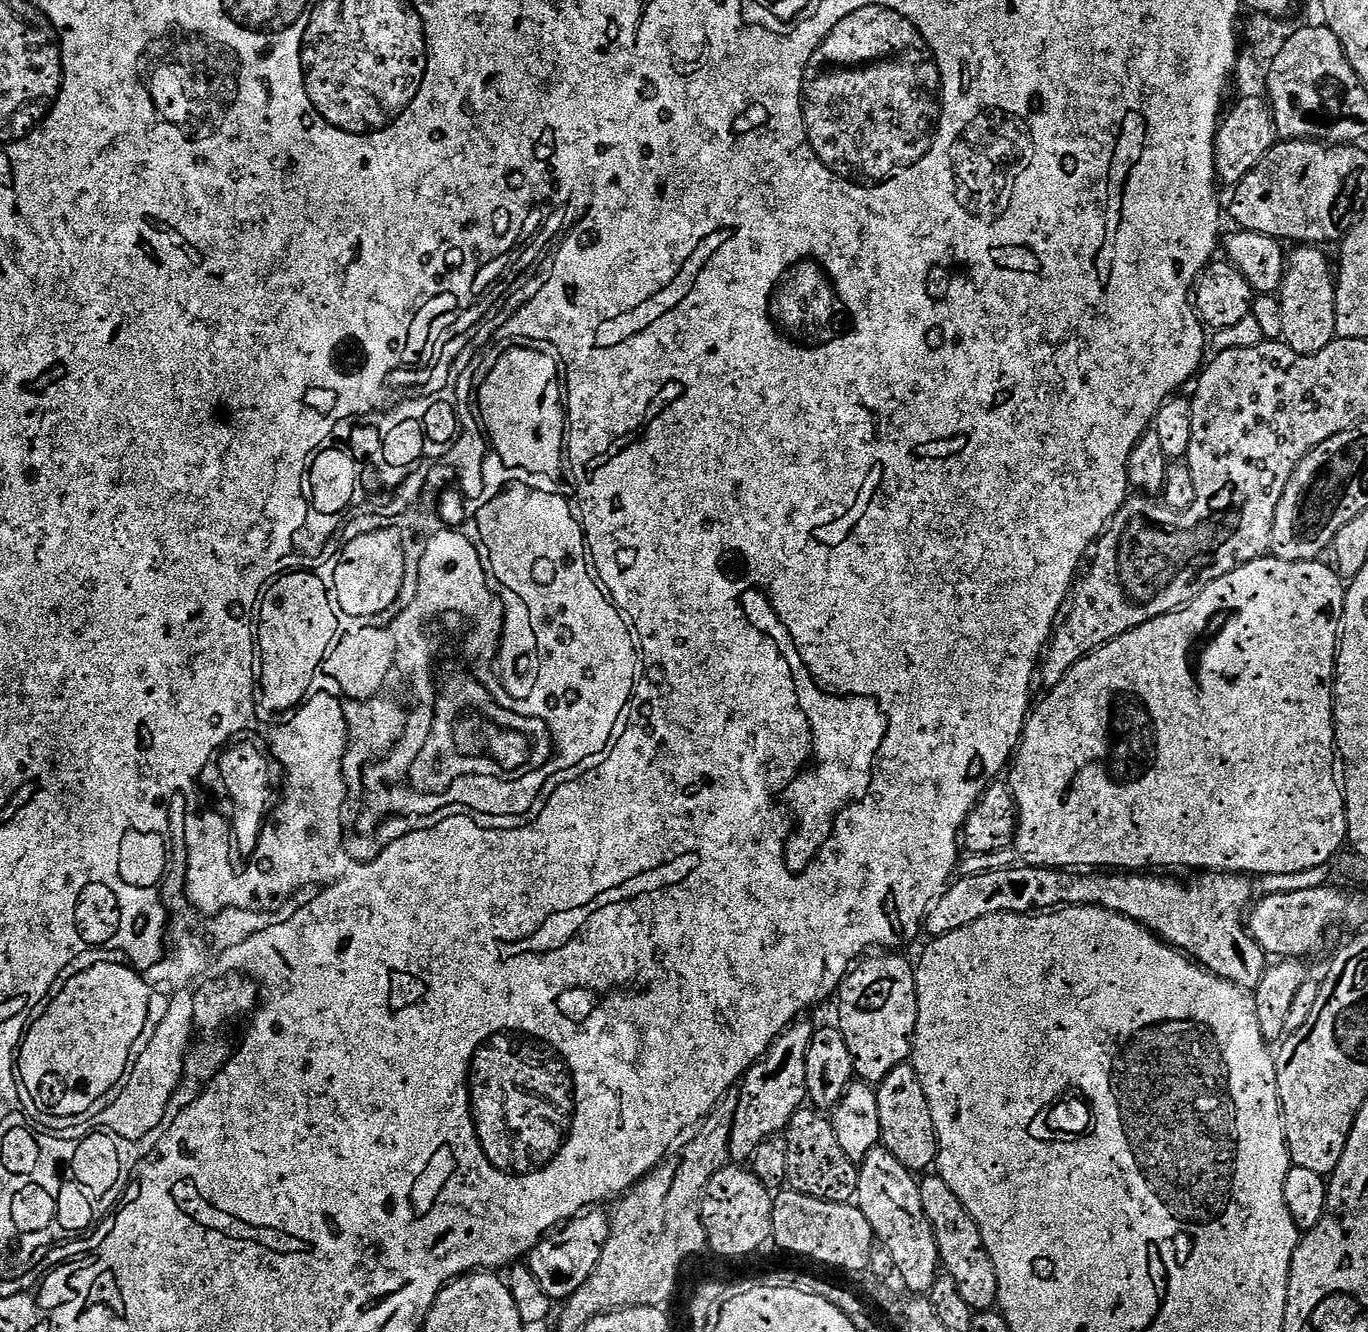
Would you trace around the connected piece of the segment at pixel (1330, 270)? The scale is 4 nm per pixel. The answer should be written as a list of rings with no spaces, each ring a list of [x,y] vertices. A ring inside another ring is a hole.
[[[1300,246],[1297,252],[1291,253],[1286,264],[1284,282],[1280,285],[1278,299],[1280,299],[1280,328],[1284,331],[1283,343],[1288,344],[1296,352],[1304,356],[1312,356],[1322,350],[1331,340],[1337,339],[1336,335],[1336,280],[1334,268],[1328,265],[1328,260],[1323,256],[1321,249],[1316,246]]]

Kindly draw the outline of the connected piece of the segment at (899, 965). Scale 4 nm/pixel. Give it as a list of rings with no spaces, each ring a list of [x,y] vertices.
[[[876,954],[868,959],[859,965],[860,969],[857,967],[849,971],[838,989],[838,1027],[852,1055],[853,1073],[863,1083],[878,1086],[886,1078],[886,1074],[890,1074],[890,1070],[905,1063],[912,1055],[918,998],[913,965],[908,965],[900,954]]]

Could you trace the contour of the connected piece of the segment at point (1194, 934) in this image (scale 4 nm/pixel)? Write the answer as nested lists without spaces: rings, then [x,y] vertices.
[[[1019,867],[961,875],[960,888],[952,896],[972,896],[968,904],[960,904],[960,908],[968,908],[964,920],[973,924],[978,918],[999,912],[1026,916],[1033,910],[1044,914],[1065,906],[1104,908],[1128,916],[1135,924],[1159,936],[1169,948],[1184,953],[1218,978],[1245,990],[1261,987],[1266,975],[1266,953],[1252,940],[1242,919],[1242,913],[1254,900],[1253,881],[1243,875],[1200,874],[1197,880],[1183,884],[1180,880],[1163,880],[1160,874],[1101,874],[1096,870]]]

